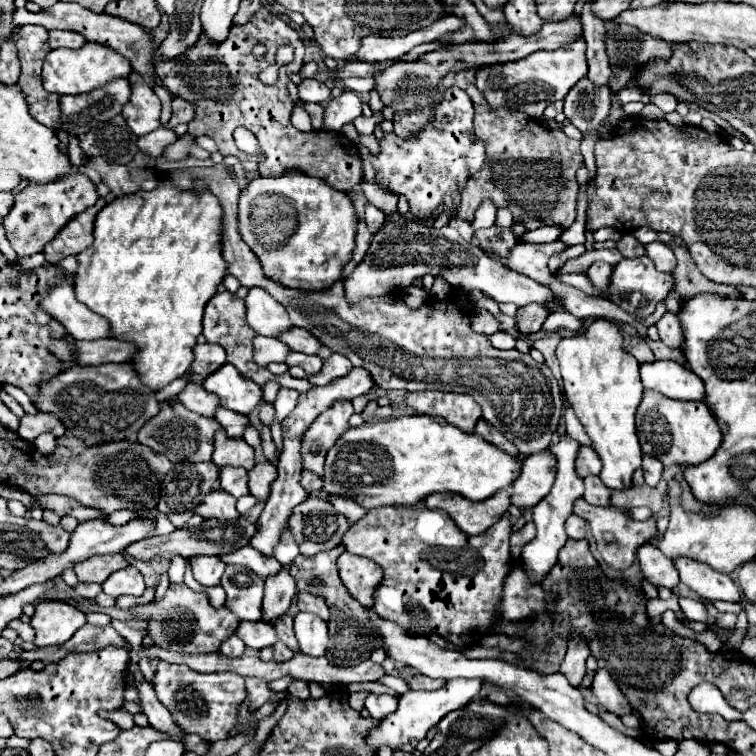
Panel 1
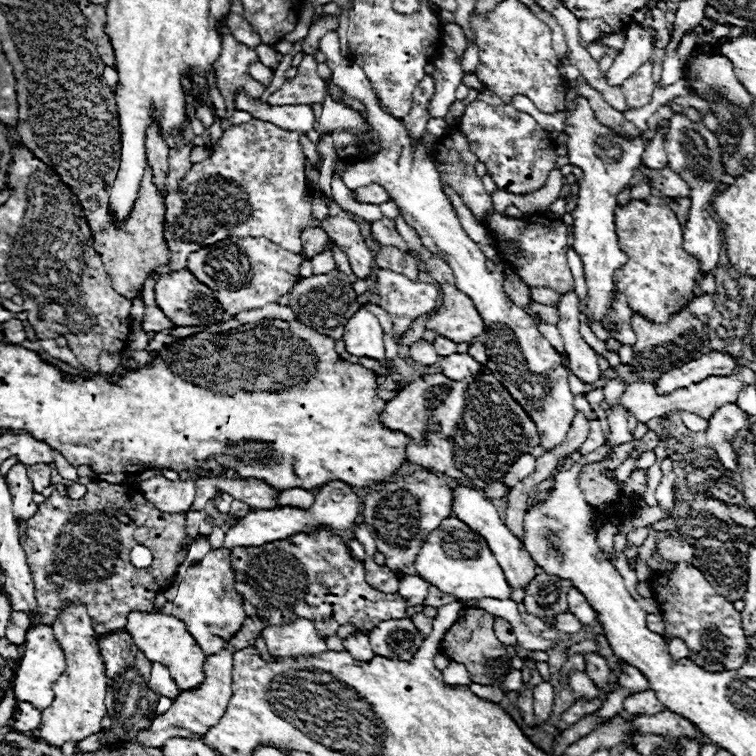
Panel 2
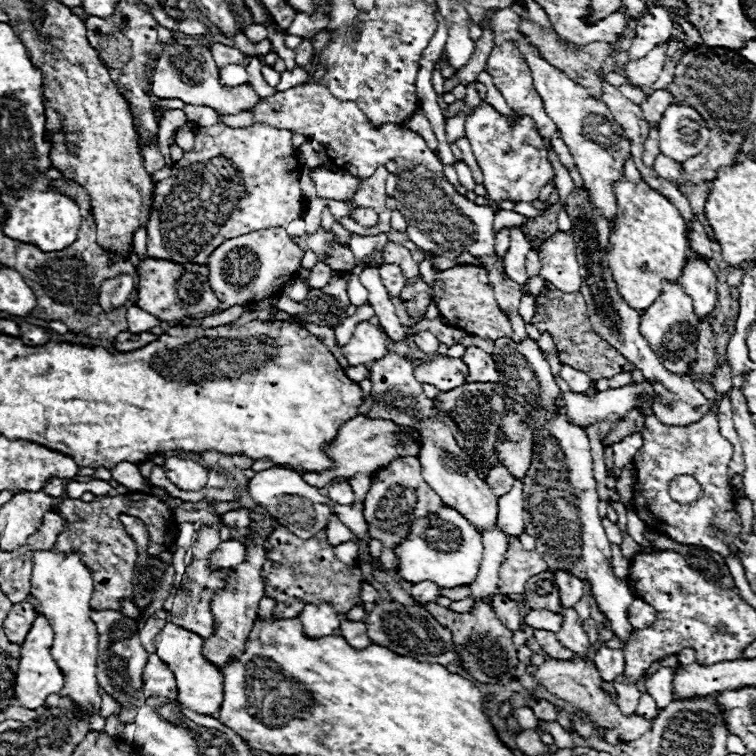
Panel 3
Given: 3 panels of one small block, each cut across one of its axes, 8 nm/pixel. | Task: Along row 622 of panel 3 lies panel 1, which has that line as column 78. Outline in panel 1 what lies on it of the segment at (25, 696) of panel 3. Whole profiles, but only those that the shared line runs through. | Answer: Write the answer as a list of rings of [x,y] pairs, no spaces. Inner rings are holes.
[[[50,30],[50,48],[80,48],[86,44],[84,36],[70,30]]]

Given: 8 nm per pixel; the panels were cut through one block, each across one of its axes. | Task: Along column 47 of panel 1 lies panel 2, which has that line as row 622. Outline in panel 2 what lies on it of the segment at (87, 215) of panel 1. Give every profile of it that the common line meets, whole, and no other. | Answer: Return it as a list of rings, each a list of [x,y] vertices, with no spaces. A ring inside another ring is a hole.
[[[248,618],[248,622],[244,622],[240,634],[236,634],[236,638],[232,638],[232,642],[228,642],[228,646],[224,650],[220,650],[218,654],[206,658],[206,662],[202,666],[204,682],[194,690],[180,692],[174,698],[172,708],[166,714],[156,716],[148,730],[136,732],[136,736],[130,742],[134,746],[142,746],[142,748],[162,748],[164,742],[170,738],[170,726],[180,728],[182,732],[188,730],[188,732],[198,734],[198,736],[206,734],[208,728],[212,728],[222,718],[222,714],[224,714],[224,710],[228,706],[228,700],[230,700],[230,694],[232,694],[232,656],[234,656],[234,652],[242,650],[246,646],[254,646],[254,642],[256,642],[258,634],[262,632],[262,628],[264,628],[264,624],[258,618]]]

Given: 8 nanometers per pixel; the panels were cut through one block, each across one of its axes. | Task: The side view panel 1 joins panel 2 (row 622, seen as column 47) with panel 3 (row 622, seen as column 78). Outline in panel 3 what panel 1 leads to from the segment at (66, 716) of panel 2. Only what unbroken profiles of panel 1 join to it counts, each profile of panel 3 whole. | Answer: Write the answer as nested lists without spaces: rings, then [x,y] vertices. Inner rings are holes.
[[[36,550],[32,554],[32,590],[36,598],[36,608],[48,618],[48,624],[54,630],[52,658],[64,674],[62,696],[70,696],[76,702],[76,714],[88,714],[100,710],[102,694],[96,682],[96,658],[98,658],[98,632],[90,620],[90,596],[92,596],[92,572],[82,562],[78,552],[52,552]]]

